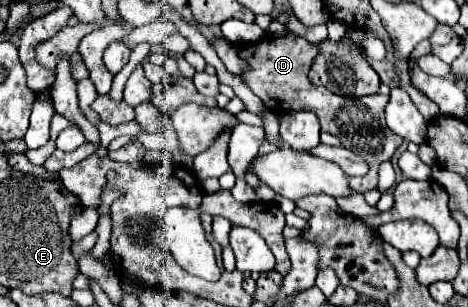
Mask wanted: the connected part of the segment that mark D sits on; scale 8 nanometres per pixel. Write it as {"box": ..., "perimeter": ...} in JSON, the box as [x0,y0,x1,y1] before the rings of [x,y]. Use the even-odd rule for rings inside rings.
{"box":[238,34,402,194],"perimeter":[[[288,34],[286,38],[266,36],[256,44],[240,44],[238,56],[248,64],[246,74],[242,74],[244,84],[266,104],[266,108],[276,112],[288,112],[288,106],[300,106],[300,110],[314,112],[320,120],[322,130],[338,136],[344,148],[352,148],[370,164],[370,172],[366,176],[350,178],[352,190],[364,194],[378,188],[378,166],[390,160],[396,148],[402,144],[402,138],[394,136],[394,132],[386,128],[384,108],[390,96],[372,94],[362,98],[350,98],[332,94],[328,88],[314,86],[308,80],[308,70],[318,56],[318,46],[294,34]]]}

